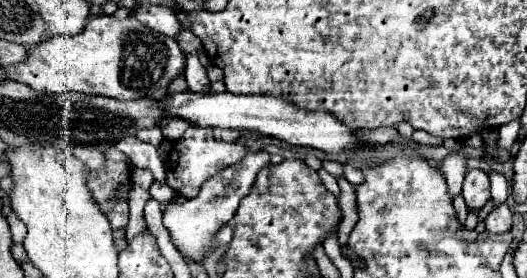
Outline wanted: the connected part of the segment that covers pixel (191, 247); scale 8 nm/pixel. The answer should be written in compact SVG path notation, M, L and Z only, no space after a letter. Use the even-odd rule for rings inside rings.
M265 149L249 153L243 161L239 161L237 165L231 165L227 169L223 169L221 173L217 173L215 177L211 177L209 181L205 181L205 185L201 187L199 195L195 199L189 199L187 203L175 205L171 203L165 213L163 213L163 225L169 229L173 245L189 259L193 261L201 261L205 255L205 249L211 241L211 237L233 217L233 213L239 207L239 201L249 193L255 175L269 165L269 153Z

